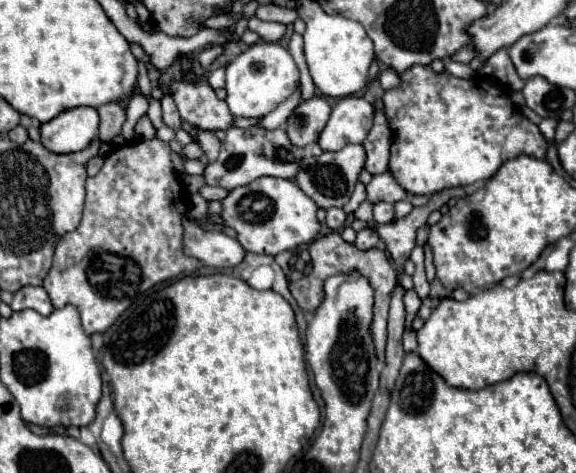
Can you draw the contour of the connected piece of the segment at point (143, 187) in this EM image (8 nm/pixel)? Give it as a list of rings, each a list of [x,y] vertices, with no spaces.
[[[153,137],[147,141],[131,141],[117,147],[105,157],[101,171],[87,179],[87,201],[79,227],[65,233],[55,247],[53,265],[43,279],[43,289],[47,291],[55,309],[65,305],[75,305],[81,313],[81,323],[87,335],[105,333],[115,319],[133,303],[133,297],[143,287],[145,289],[169,281],[187,271],[195,273],[199,261],[183,253],[183,215],[189,211],[189,193],[177,179],[171,147],[169,143]]]

